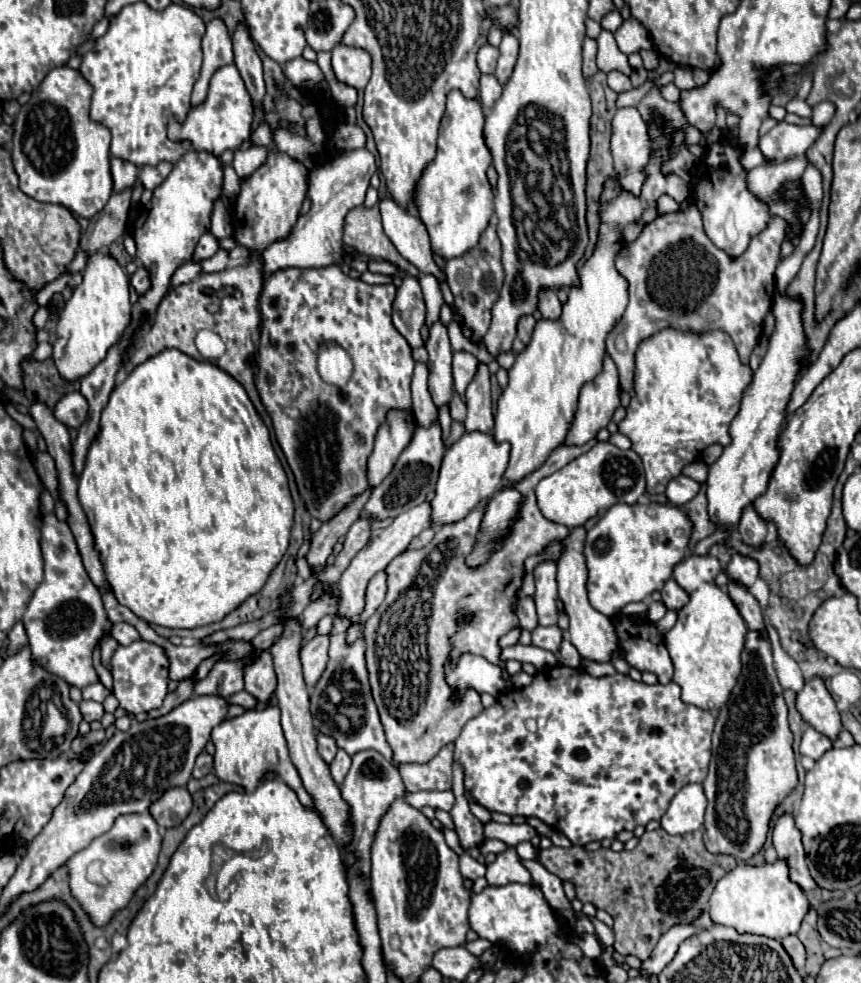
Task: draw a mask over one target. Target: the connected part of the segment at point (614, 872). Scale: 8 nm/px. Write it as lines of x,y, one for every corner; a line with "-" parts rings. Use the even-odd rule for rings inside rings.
658,828
654,832
644,832
638,846
630,852
628,850
614,852
610,848
600,848
596,852
588,852
582,846
570,846
570,848
552,846
548,850
542,850
538,860
558,878
574,882
576,898
580,902
592,902
596,908
606,910
614,918
614,934
616,934
614,950
620,956
632,954
640,960
648,960
654,946
658,944
660,936
674,924
692,920
696,916
696,910
706,908
716,882
736,866
736,860
732,856
708,852
704,846
702,834
704,834
702,830
696,830
696,832
688,832
688,834
670,836
668,832

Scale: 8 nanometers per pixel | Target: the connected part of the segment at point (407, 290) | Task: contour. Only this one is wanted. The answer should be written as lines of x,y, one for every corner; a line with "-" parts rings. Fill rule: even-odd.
406,276
402,280
402,286
398,288
392,322
396,330
404,336
404,340
410,344
410,348
424,346
420,328
426,322
426,304
424,304
420,284
414,276

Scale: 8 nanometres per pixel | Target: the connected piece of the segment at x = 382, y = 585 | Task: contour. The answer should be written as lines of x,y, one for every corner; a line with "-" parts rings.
382,570
370,580
368,590
366,590
366,612
362,612
362,620
368,620
372,616
372,612
382,604
384,596
386,596
386,590
388,590
386,578
388,578
386,570

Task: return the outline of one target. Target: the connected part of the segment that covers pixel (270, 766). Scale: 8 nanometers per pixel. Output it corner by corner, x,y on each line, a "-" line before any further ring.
266,706
262,710
246,710
242,716
224,720
222,724
218,724
212,730
212,742
216,746
214,770
220,780
244,786
248,792
252,792
258,786
264,772
274,770
298,794
300,802
306,808
314,808
310,796
302,788
302,780
296,774
294,764
290,762
290,752
288,752
286,738
284,738
282,726
280,726
280,708
278,706

